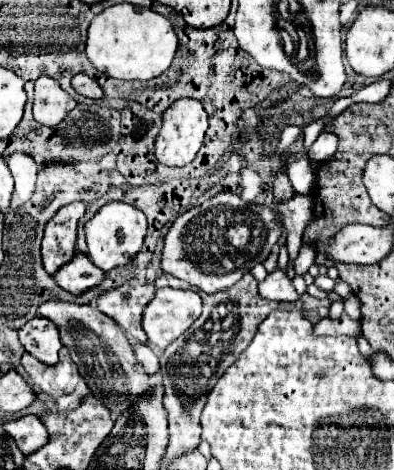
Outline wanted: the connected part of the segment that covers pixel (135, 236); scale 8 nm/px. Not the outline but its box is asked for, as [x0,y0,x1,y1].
[85,201,147,271]

